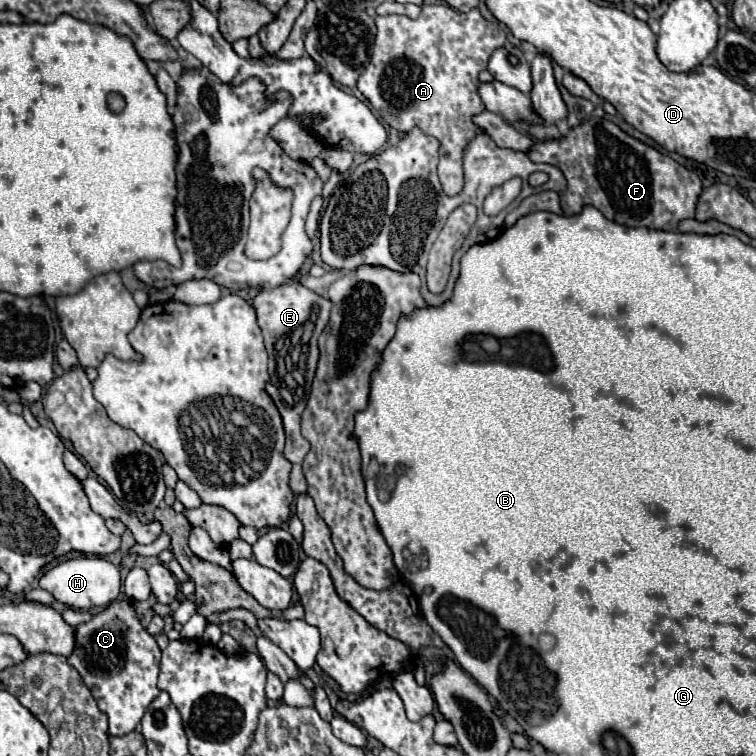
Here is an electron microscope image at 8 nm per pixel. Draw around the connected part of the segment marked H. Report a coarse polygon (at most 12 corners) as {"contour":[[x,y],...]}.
{"contour":[[83,556],[47,570],[39,586],[75,608],[105,608],[119,566]]}

